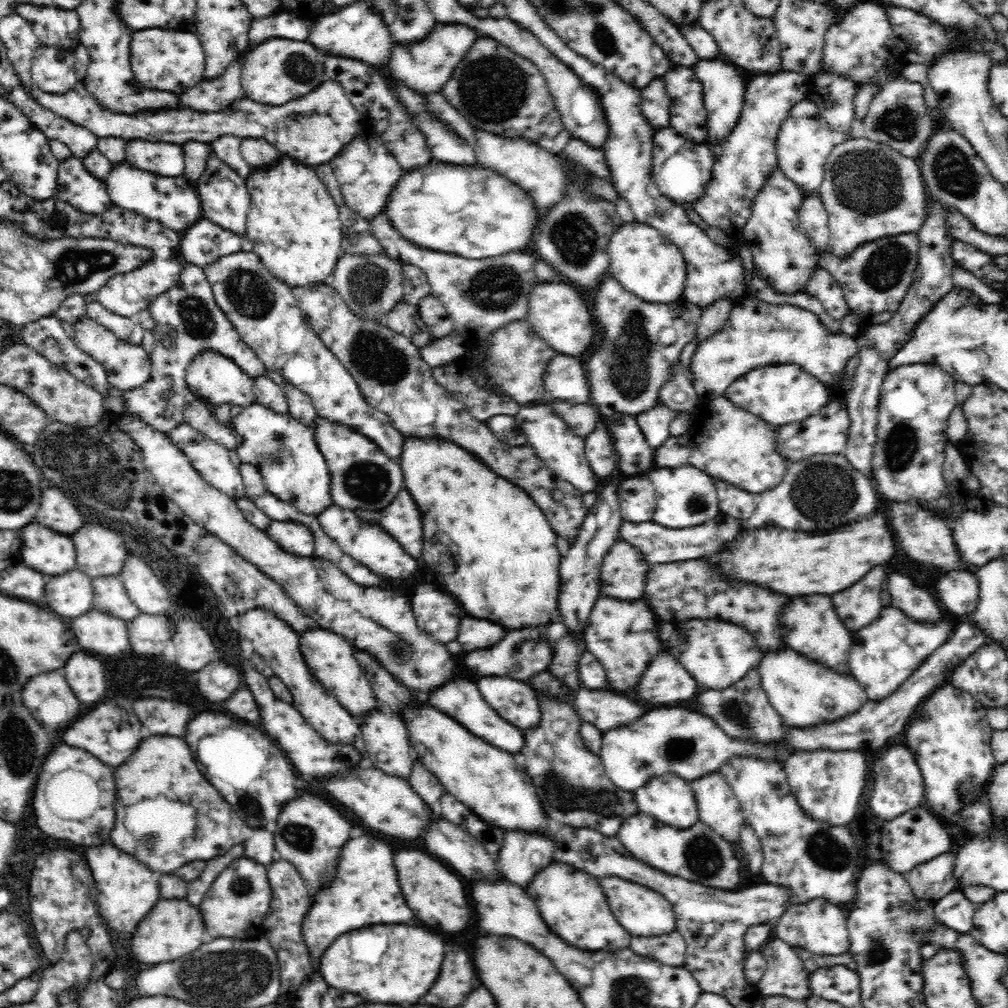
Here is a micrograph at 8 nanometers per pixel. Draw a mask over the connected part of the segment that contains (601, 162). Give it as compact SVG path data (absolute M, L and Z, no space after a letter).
M570 137L563 150L567 159L572 159L586 167L593 176L611 180L608 163L602 149L596 149L594 146L586 144L583 140Z

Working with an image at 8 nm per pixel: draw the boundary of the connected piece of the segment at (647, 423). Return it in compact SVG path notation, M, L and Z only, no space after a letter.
M658 402L654 408L647 412L636 415L636 421L644 433L647 443L656 449L666 442L671 436L669 428L671 422L676 418L678 412L671 410L662 402Z

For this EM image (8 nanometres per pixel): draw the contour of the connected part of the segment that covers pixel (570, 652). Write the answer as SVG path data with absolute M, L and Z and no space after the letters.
M550 621L547 625L545 640L550 643L554 656L552 656L552 664L546 671L554 673L566 687L575 691L582 686L577 671L580 656L586 651L580 648L582 636L576 636L578 640L572 640L571 632L568 632L569 629L563 622Z

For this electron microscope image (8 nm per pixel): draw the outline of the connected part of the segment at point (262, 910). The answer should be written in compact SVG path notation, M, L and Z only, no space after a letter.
M239 857L216 877L200 904L206 930L214 938L252 940L264 937L262 920L273 898L268 880L268 866L252 858Z

